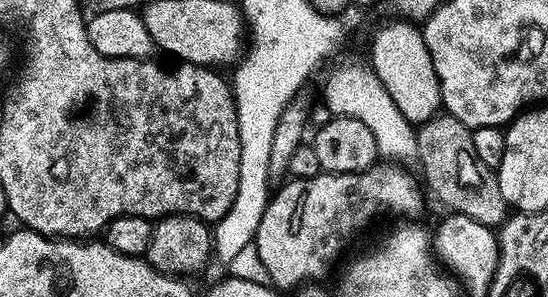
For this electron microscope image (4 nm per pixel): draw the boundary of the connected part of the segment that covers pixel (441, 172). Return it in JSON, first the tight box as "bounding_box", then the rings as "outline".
{"bounding_box":[416,113,510,229],"outline":[[[437,113],[416,127],[416,159],[425,188],[449,212],[465,215],[482,225],[496,229],[508,218],[510,208],[502,197],[496,171],[486,166],[474,150],[473,128],[447,113]]]}

